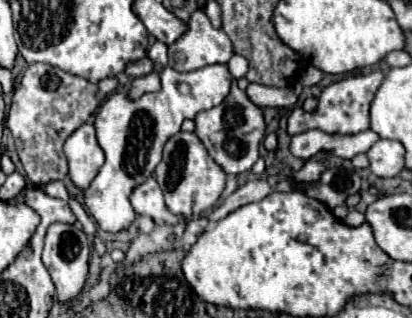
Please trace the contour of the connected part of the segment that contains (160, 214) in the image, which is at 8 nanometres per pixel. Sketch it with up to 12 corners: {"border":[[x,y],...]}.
{"border":[[152,177],[130,193],[138,215],[172,223],[164,195]]}

